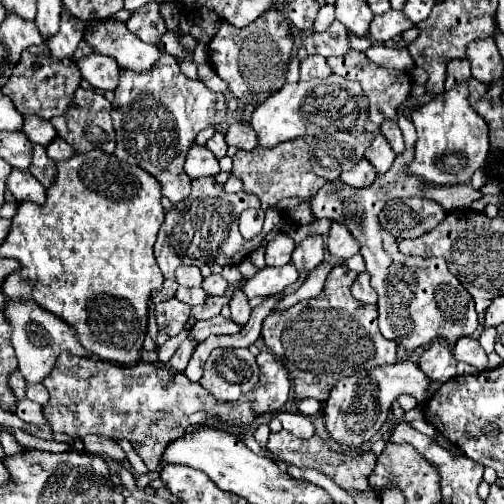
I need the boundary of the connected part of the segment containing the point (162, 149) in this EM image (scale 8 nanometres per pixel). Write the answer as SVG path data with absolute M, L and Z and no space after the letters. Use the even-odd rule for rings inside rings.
M159 52L159 62L145 72L119 70L111 120L115 128L115 156L153 174L163 188L163 196L175 204L191 192L191 180L183 170L187 148L203 128L225 120L227 106L223 94L209 90L199 80L187 78L171 54Z

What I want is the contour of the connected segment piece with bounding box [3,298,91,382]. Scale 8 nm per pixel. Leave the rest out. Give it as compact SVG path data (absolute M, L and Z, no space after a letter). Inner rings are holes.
M5 298L3 314L13 328L11 342L19 360L19 372L25 376L27 382L41 382L47 376L47 372L51 372L61 352L73 352L77 356L91 356L91 352L83 348L83 344L77 340L77 332L71 324L67 324L65 320L59 320L59 316L47 312L45 308L35 304L35 300L31 298L27 300Z

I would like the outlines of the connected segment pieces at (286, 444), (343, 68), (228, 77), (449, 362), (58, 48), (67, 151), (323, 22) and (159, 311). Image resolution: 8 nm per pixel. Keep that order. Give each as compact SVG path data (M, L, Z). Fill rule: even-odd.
M279 430L279 432L271 432L269 434L269 450L273 454L277 454L281 460L295 464L299 468L315 468L319 472L323 472L325 476L329 476L337 486L341 486L343 490L355 488L355 490L367 490L367 476L371 474L371 470L375 468L377 462L377 454L373 450L369 452L341 452L341 450L331 450L319 434L313 434L309 440L305 438L297 438L287 430Z
M351 50L345 56L337 56L337 58L331 56L327 62L329 62L329 66L335 74L361 82L363 94L369 98L369 118L371 118L371 122L381 124L383 120L397 120L397 108L411 92L409 72L397 72L397 70L381 68L381 66L373 64L371 60L367 60L365 52L359 52L359 50Z
M265 10L255 22L245 28L231 26L227 20L221 22L219 32L209 42L209 62L215 74L227 82L229 92L243 104L265 102L285 84L287 66L293 52L293 40L287 36L289 20L283 12ZM241 56L241 66L239 66Z
M435 340L419 358L419 368L429 376L429 380L437 382L447 382L456 376L456 365L447 340Z
M63 12L61 14L61 30L55 36L45 40L45 44L51 50L51 56L53 58L71 58L77 44L83 38L83 30L85 30L85 22L71 16L69 12Z
M59 136L51 144L47 144L45 148L47 148L49 158L53 158L53 160L67 160L73 154L73 148Z
M325 4L321 10L319 10L319 14L317 14L317 18L315 18L315 24L313 24L313 32L325 32L325 28L331 24L335 20L335 4Z
M177 298L159 302L155 306L155 314L157 314L157 324L159 324L159 336L157 336L157 346L161 346L167 338L175 336L181 332L183 324L187 322L191 312L189 304L179 302Z

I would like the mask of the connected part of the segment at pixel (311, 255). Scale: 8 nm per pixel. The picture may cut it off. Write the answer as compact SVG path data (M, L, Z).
M307 236L301 244L297 244L293 252L293 264L299 272L309 272L323 262L323 252L323 236Z

